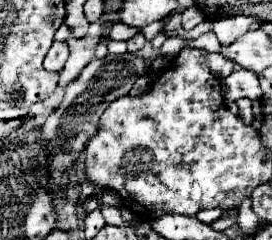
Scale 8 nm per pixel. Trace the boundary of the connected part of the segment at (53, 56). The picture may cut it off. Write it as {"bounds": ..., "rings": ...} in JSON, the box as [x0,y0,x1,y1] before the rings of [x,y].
{"bounds":[45,40,67,72],"rings":[[[55,40],[53,46],[49,48],[47,56],[45,56],[45,70],[53,70],[53,72],[59,72],[67,60],[67,44],[65,42],[59,42]]]}

